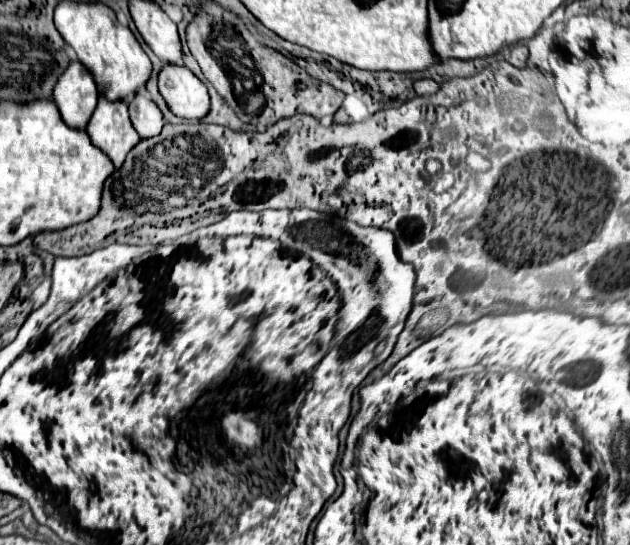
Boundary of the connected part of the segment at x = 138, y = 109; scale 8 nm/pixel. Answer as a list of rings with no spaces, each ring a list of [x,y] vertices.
[[[138,90],[132,100],[128,100],[130,120],[140,134],[140,138],[150,138],[162,130],[162,112],[146,90]]]

